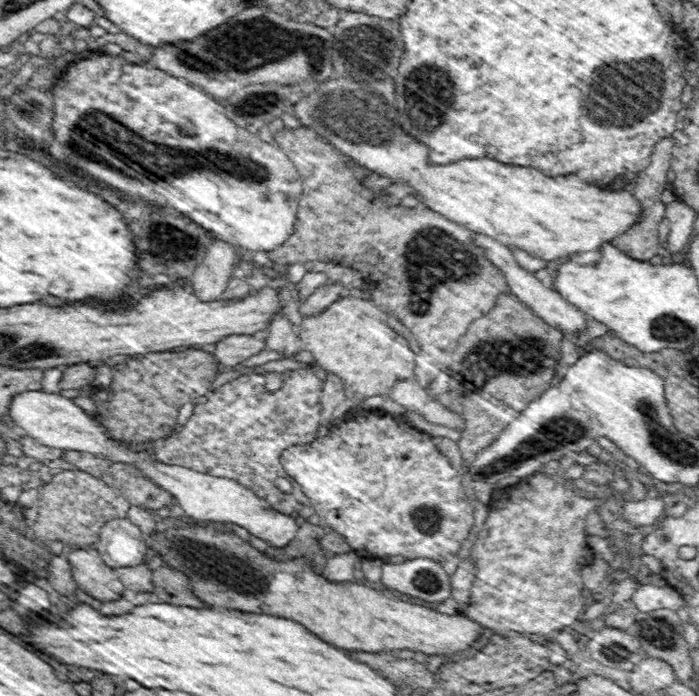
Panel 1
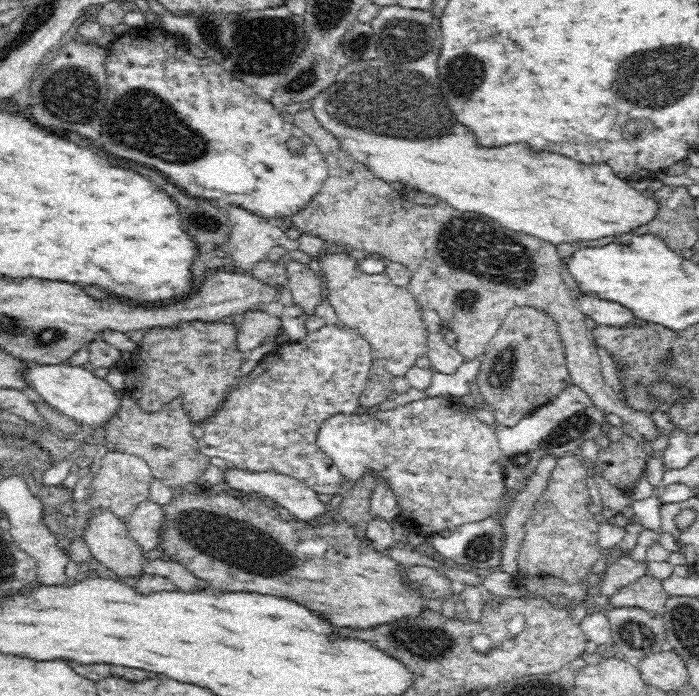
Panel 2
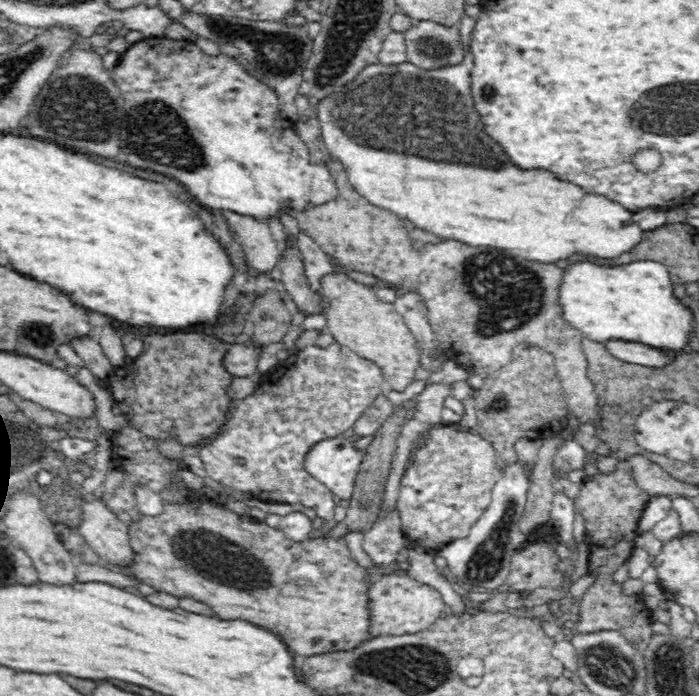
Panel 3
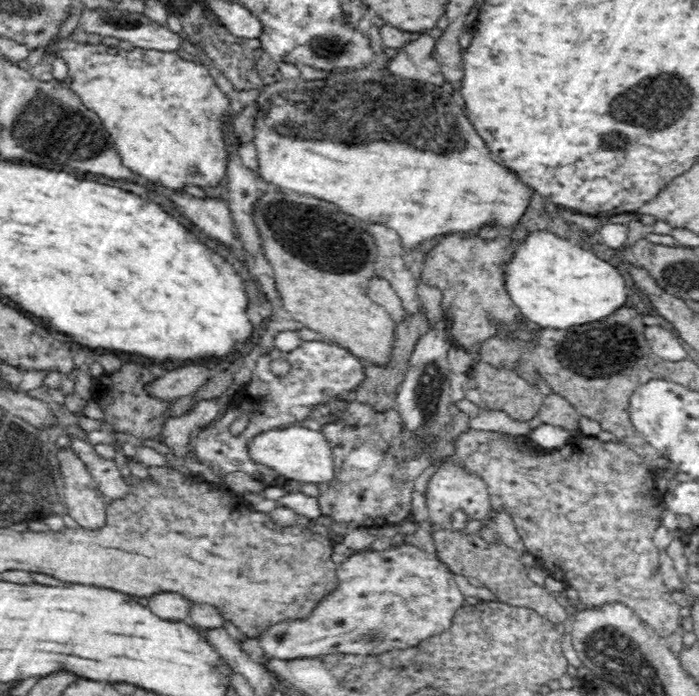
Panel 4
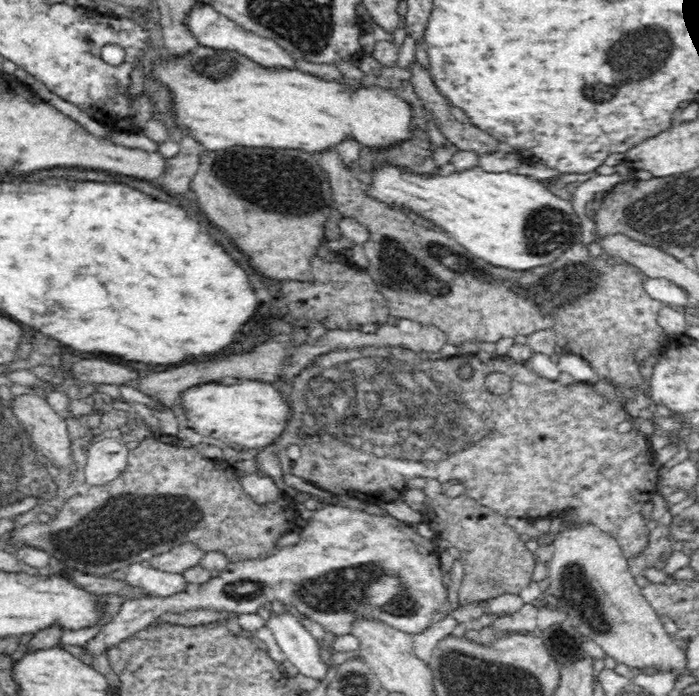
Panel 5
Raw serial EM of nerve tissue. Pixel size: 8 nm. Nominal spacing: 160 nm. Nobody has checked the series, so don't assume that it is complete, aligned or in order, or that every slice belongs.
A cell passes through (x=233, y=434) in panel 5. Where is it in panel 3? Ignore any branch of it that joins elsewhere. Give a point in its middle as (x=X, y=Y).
(x=336, y=461)

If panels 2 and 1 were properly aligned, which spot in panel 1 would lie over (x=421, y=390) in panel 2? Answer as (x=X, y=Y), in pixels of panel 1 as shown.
(x=384, y=410)

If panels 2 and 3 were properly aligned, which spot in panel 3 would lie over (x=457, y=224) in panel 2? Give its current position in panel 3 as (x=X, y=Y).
(x=463, y=254)

